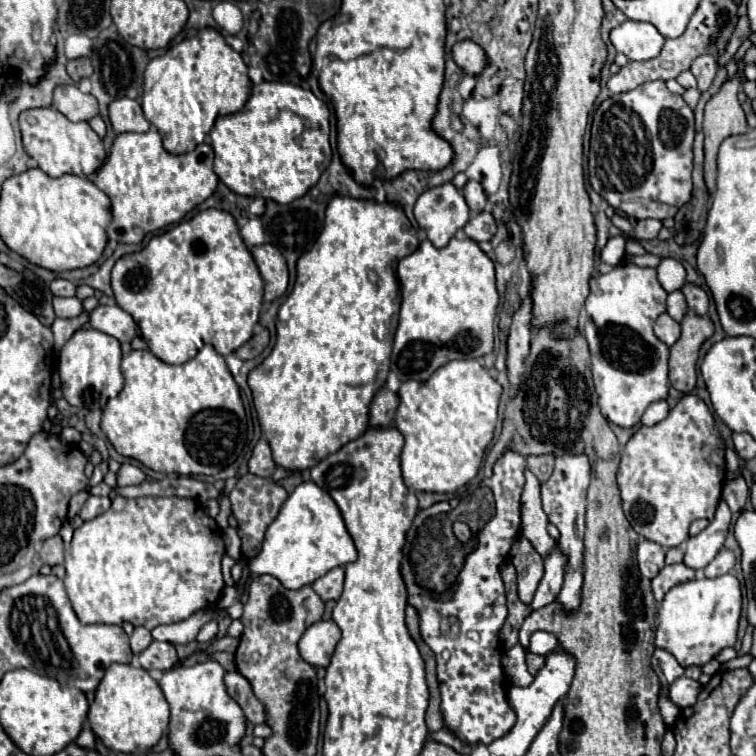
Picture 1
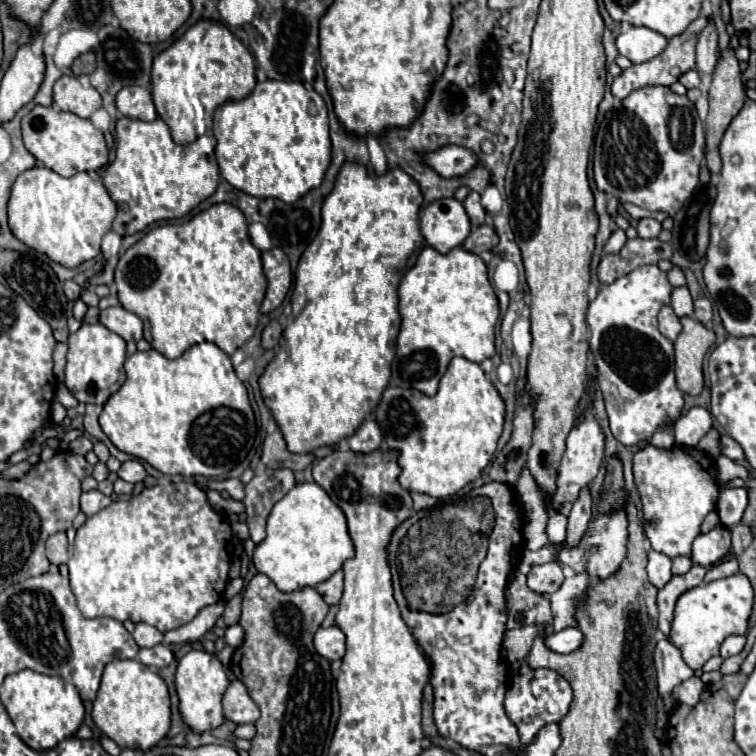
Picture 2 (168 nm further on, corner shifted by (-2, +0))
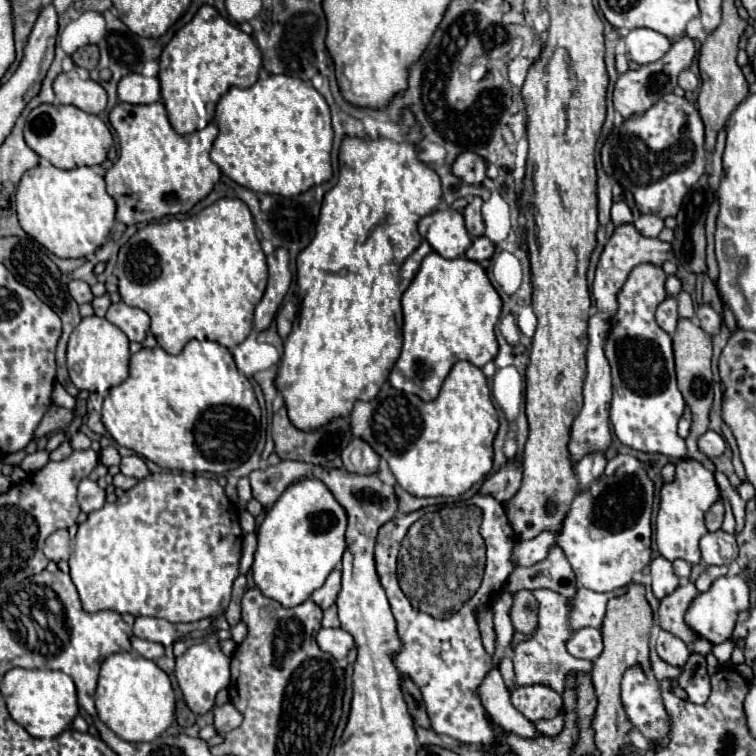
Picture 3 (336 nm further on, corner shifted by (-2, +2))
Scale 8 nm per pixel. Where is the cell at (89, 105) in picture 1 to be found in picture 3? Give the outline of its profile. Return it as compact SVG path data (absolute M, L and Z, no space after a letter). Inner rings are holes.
M75 70L67 74L61 72L53 82L53 90L61 104L73 104L89 114L101 114L107 106L107 92L103 86L91 78L79 78Z

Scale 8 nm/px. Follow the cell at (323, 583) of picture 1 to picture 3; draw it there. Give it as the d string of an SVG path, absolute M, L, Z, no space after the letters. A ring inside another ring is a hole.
M335 568L335 570L329 574L329 578L325 580L325 584L323 584L319 590L313 592L311 600L313 600L321 610L327 610L331 604L335 604L339 590L341 590L341 570Z

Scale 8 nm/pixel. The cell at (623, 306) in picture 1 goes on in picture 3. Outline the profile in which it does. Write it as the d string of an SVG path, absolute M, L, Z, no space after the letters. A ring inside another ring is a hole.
M653 264L633 268L619 292L619 310L613 330L605 342L605 356L613 372L611 424L617 438L633 450L685 458L685 440L677 434L677 422L685 410L685 400L675 382L671 336L655 322L657 306L667 298L665 272Z

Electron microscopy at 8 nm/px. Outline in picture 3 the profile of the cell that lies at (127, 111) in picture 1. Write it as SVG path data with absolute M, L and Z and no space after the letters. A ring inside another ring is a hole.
M129 74L119 82L119 100L129 104L153 104L161 98L159 78L147 78L143 74Z

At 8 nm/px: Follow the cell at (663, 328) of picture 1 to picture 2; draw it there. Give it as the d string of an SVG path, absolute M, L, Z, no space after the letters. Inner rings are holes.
M663 306L661 312L659 312L659 332L661 332L665 338L669 338L671 342L673 342L673 340L679 336L679 332L681 332L681 322L679 322L679 318L675 316L675 312L673 312L671 306Z

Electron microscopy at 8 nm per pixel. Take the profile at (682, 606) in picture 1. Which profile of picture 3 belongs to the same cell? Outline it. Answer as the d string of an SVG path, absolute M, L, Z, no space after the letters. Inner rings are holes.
M741 574L721 576L711 584L711 588L707 592L699 594L693 600L693 604L689 606L689 610L685 614L685 620L699 638L707 638L713 644L719 644L731 636L739 612L745 612L745 610L749 610L749 586L747 586L745 578Z

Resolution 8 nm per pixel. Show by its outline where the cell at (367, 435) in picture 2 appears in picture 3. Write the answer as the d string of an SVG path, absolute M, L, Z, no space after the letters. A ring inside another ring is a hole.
M359 438L349 442L349 446L341 452L341 460L343 468L351 474L375 474L379 470L379 456Z

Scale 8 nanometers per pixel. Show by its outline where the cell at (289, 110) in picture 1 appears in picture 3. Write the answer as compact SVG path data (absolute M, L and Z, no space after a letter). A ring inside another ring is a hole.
M267 76L251 88L231 88L217 104L219 134L211 160L237 184L277 196L297 196L333 176L331 112L325 98L308 81Z

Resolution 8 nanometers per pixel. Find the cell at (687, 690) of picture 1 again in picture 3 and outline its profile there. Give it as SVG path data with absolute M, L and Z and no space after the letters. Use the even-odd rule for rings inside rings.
M691 654L687 664L683 666L681 676L677 678L679 686L687 692L689 702L705 704L711 694L711 678L707 674L707 660L701 654Z

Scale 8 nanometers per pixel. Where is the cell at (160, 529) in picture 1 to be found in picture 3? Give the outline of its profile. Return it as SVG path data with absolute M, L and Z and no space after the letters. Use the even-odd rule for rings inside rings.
M159 472L139 480L117 502L107 502L79 524L75 548L69 558L71 580L77 586L85 612L115 610L119 614L129 612L133 616L153 616L169 622L199 622L225 614L233 582L239 576L241 546L243 530L237 508L215 478Z

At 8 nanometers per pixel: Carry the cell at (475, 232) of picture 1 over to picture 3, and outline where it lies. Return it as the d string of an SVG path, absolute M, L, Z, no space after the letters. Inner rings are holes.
M479 236L473 240L471 248L465 252L465 258L473 260L473 262L481 262L481 260L489 260L495 254L495 246L487 236Z

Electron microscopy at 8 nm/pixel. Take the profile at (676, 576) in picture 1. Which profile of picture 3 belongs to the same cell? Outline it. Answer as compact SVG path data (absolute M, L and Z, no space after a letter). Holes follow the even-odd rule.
M683 580L683 584L673 594L665 596L659 606L659 626L679 636L687 646L693 646L697 640L697 636L693 636L693 630L685 624L685 612L695 596L697 588L693 582Z

